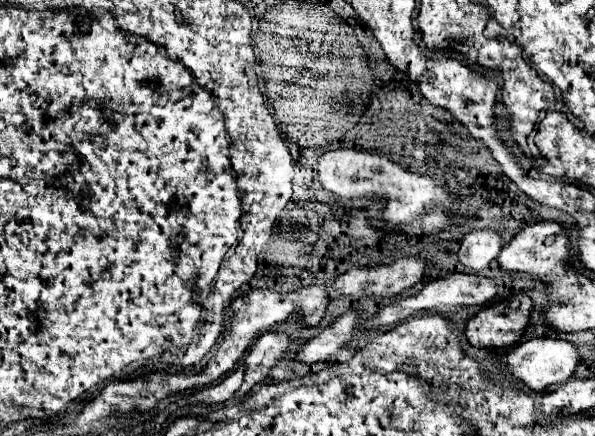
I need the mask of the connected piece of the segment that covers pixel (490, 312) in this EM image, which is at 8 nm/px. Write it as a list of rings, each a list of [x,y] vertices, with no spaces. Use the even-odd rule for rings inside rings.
[[[515,294],[503,302],[483,308],[467,324],[467,338],[473,346],[507,348],[517,344],[531,324],[533,300],[527,294]]]

